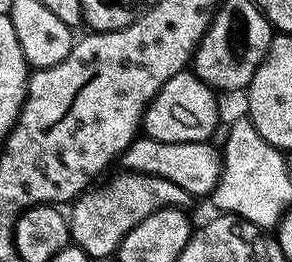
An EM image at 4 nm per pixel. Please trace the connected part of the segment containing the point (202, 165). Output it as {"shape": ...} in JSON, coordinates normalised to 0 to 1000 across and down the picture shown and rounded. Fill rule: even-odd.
{"shape":[[[479,515],[428,569],[414,599],[414,626],[432,653],[524,664],[538,679],[579,679],[579,695],[620,710],[661,756],[719,752],[736,729],[743,695],[757,679],[764,603],[753,569],[733,550],[678,534],[675,542],[551,542]]]}

